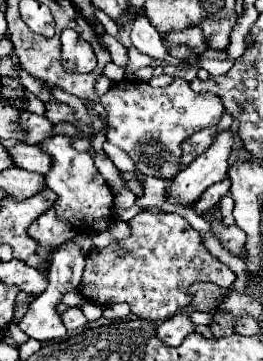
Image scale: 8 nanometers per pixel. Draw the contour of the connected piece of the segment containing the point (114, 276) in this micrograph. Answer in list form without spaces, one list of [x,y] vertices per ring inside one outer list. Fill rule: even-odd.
[[[139,213],[131,221],[133,235],[123,241],[123,249],[129,249],[127,257],[111,253],[111,249],[93,249],[87,253],[85,275],[79,291],[97,305],[129,303],[131,313],[143,321],[167,321],[183,307],[191,303],[187,287],[193,281],[211,281],[219,287],[231,287],[237,279],[235,273],[217,261],[201,243],[199,233],[175,213],[151,215]]]

